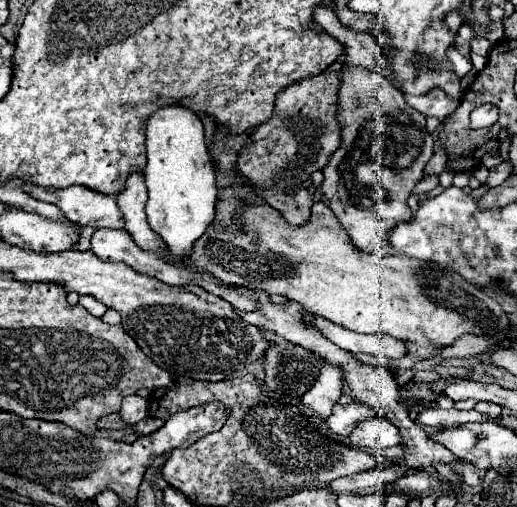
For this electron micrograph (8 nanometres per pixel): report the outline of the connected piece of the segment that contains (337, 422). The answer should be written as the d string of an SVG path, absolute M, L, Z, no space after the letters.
M352 402L350 406L340 406L340 404L336 404L332 416L326 420L326 428L328 428L332 434L348 436L348 434L352 432L352 426L354 426L358 420L370 418L370 416L376 416L376 414L370 412L370 408L360 406L360 404L356 404L356 402Z

